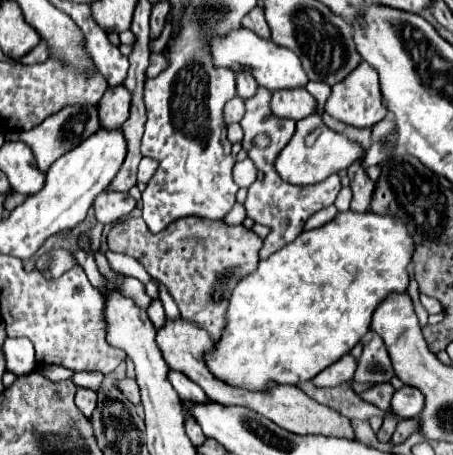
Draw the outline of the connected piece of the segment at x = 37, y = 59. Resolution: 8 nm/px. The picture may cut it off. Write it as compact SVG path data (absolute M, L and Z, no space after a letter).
M41 40L40 43L34 47L28 54L20 59L16 59L18 63L24 65L33 65L35 63L45 62L49 58L49 51L46 42Z

